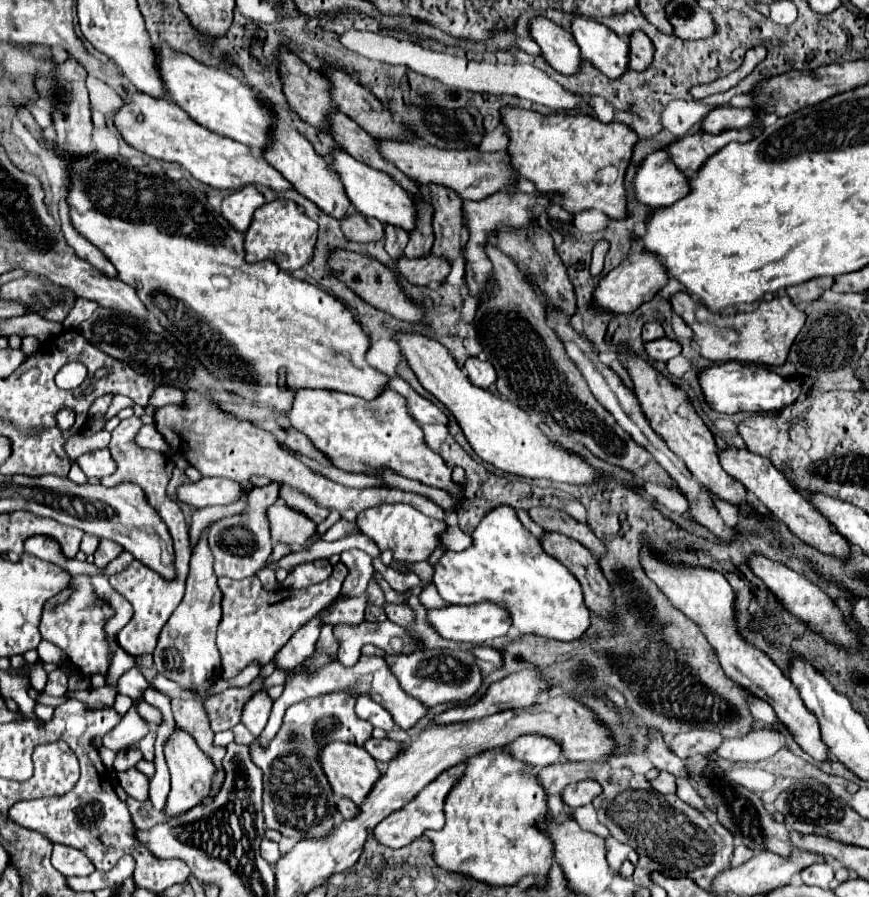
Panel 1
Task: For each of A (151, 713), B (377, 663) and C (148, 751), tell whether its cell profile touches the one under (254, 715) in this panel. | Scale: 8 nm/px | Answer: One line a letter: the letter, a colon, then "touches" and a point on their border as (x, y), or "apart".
A: apart
B: touches (267, 721)
C: apart

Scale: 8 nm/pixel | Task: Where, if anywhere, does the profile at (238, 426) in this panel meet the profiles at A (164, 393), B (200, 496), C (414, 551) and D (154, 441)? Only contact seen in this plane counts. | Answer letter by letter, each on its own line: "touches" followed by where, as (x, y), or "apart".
A: touches (173, 403)
B: touches (224, 477)
C: touches (358, 514)
D: touches (163, 436)

